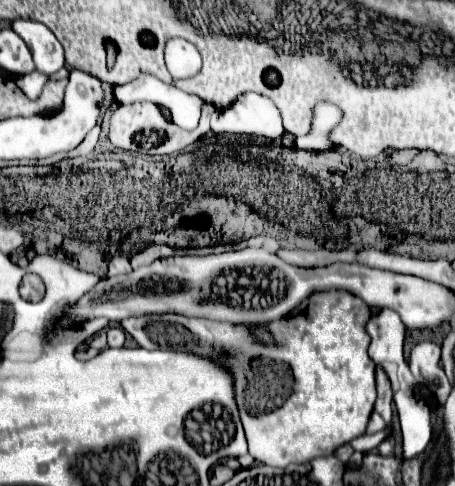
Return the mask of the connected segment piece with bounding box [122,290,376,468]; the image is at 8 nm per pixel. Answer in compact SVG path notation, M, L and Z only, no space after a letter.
M322 290L308 296L308 300L296 306L288 316L264 326L272 334L272 344L260 342L244 324L224 324L206 318L186 318L180 314L128 318L122 322L122 328L146 350L192 352L226 368L234 380L236 406L246 432L250 456L260 464L284 468L292 462L308 464L312 458L328 456L338 446L364 434L376 400L376 382L372 376L374 362L368 356L370 336L366 332L370 318L372 310L364 300L342 290Z

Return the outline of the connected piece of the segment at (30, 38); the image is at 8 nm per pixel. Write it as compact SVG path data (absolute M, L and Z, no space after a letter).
M14 20L16 32L20 32L22 40L26 40L32 56L36 60L36 70L44 74L54 74L64 68L64 50L56 36L40 22L34 20Z

